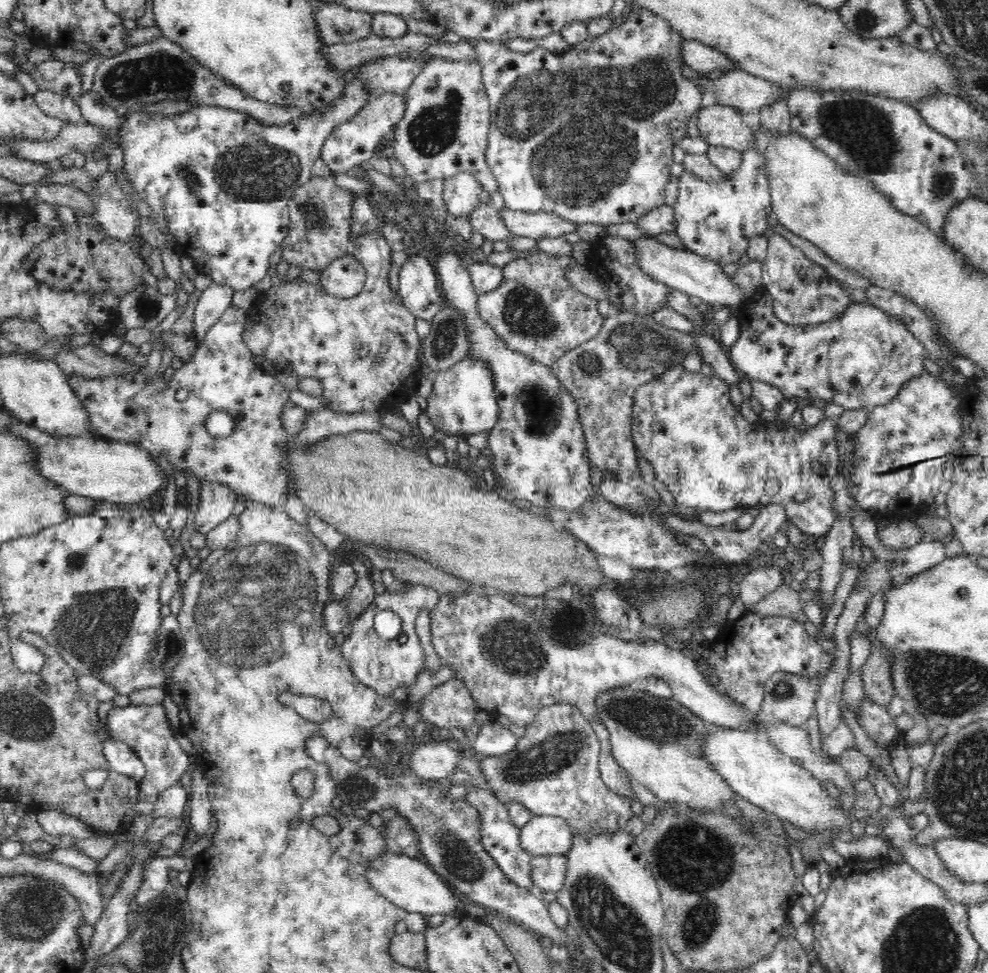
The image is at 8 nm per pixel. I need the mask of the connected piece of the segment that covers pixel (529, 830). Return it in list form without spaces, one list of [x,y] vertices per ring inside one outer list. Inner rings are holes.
[[[533,816],[520,828],[521,848],[532,855],[564,855],[571,851],[573,830],[560,817]]]

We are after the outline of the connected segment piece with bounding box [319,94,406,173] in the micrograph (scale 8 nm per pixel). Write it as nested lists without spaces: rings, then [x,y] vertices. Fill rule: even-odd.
[[[382,94],[376,100],[368,102],[351,120],[336,126],[326,138],[320,159],[332,172],[353,173],[362,165],[367,165],[376,156],[381,140],[390,136],[395,126],[406,111],[405,96],[398,94]]]

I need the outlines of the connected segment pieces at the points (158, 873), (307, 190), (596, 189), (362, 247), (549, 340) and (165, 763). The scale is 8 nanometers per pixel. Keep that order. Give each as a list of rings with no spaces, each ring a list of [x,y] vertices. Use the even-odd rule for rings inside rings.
[[[166,854],[164,857],[152,857],[149,859],[142,870],[142,882],[136,890],[136,902],[140,906],[144,906],[146,902],[150,902],[152,898],[166,893],[168,889],[169,878],[168,870],[174,868],[179,872],[192,873],[196,868],[196,860],[194,857],[176,857]]]
[[[312,175],[312,178],[306,183],[303,184],[302,187],[296,188],[294,190],[294,194],[292,194],[292,198],[290,198],[290,202],[288,202],[288,213],[290,218],[289,223],[289,232],[284,242],[281,244],[281,256],[282,260],[288,263],[288,266],[298,266],[299,268],[304,267],[314,271],[320,271],[322,268],[326,268],[328,264],[330,264],[333,260],[345,257],[348,255],[348,244],[350,244],[350,233],[351,233],[351,210],[350,206],[352,206],[352,198],[354,198],[356,194],[347,189],[342,189],[334,184],[334,178],[330,177],[322,177],[318,175]]]
[[[632,9],[628,19],[617,28],[610,29],[597,39],[586,39],[581,43],[571,45],[570,50],[561,53],[552,53],[544,48],[535,47],[528,53],[513,52],[504,45],[504,42],[488,42],[476,40],[473,47],[478,53],[477,61],[481,66],[483,85],[490,102],[490,127],[488,147],[485,151],[486,163],[489,165],[496,188],[502,195],[504,206],[521,212],[546,212],[562,218],[575,227],[583,224],[600,225],[603,228],[610,224],[636,223],[650,210],[665,204],[664,188],[670,180],[673,143],[683,127],[692,116],[697,116],[702,104],[707,98],[688,77],[682,75],[682,59],[680,59],[680,42],[682,36],[674,31],[660,16],[652,15],[646,9]]]
[[[381,227],[373,229],[372,231],[366,230],[363,234],[356,236],[354,241],[354,250],[352,256],[358,259],[362,263],[366,273],[365,285],[363,286],[362,292],[358,293],[358,296],[350,297],[349,299],[343,299],[342,297],[334,297],[324,291],[320,287],[320,283],[317,284],[305,284],[296,283],[292,281],[286,285],[279,285],[271,287],[271,289],[257,299],[253,303],[251,309],[247,312],[247,326],[249,329],[243,333],[243,339],[246,341],[247,347],[252,351],[252,354],[262,356],[266,361],[270,362],[279,371],[290,370],[294,372],[298,377],[302,378],[315,378],[322,385],[322,392],[319,396],[324,409],[328,409],[334,412],[340,413],[378,413],[386,412],[389,413],[395,407],[400,407],[402,402],[406,400],[410,395],[414,395],[417,392],[418,383],[420,377],[423,376],[421,362],[416,358],[416,352],[418,352],[419,337],[416,333],[416,327],[414,323],[417,318],[414,313],[411,313],[404,305],[401,297],[392,293],[390,289],[390,282],[388,281],[388,270],[390,270],[390,258],[391,249],[390,242],[384,237]]]
[[[530,248],[524,256],[509,261],[502,270],[500,284],[488,292],[478,295],[477,305],[482,320],[507,344],[507,348],[520,352],[529,359],[552,367],[565,352],[584,345],[594,338],[602,328],[605,318],[598,312],[598,303],[569,283],[567,272],[576,260],[572,256],[556,256],[540,249]]]
[[[142,704],[139,706],[128,705],[125,708],[113,707],[107,714],[105,727],[110,739],[120,740],[128,745],[140,757],[146,769],[144,778],[139,782],[139,799],[135,808],[137,815],[131,827],[126,830],[133,838],[140,839],[140,836],[154,821],[152,806],[157,797],[167,788],[178,784],[180,776],[189,770],[190,758],[188,758],[188,753],[180,747],[180,743],[175,737],[176,734],[170,730],[170,724],[162,705]]]

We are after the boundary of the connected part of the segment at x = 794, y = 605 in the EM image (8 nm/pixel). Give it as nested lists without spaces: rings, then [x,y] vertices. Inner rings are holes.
[[[782,584],[777,590],[763,597],[760,603],[754,604],[752,609],[746,608],[745,614],[754,614],[760,617],[790,617],[803,624],[806,622],[806,617],[802,612],[804,604],[802,604],[798,593]]]

